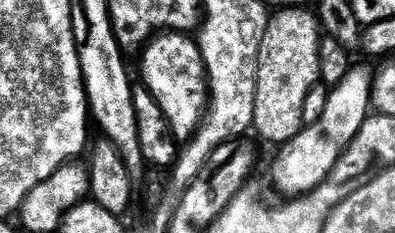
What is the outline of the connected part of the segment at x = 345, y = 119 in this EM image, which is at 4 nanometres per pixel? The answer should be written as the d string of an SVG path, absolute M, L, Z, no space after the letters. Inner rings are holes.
M350 66L347 77L343 77L343 81L330 90L323 117L319 117L315 125L302 127L301 132L293 140L278 150L281 152L273 163L273 183L283 194L289 195L285 197L309 194L328 177L331 169L335 169L339 157L349 148L365 120L370 118L371 111L367 101L373 98L374 78L374 72L369 72L367 68ZM356 83L361 83L361 87L353 88Z

